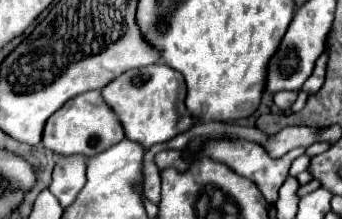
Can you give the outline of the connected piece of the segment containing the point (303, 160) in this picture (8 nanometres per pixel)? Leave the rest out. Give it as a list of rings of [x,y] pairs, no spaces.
[[[303,154],[297,157],[291,164],[289,175],[296,177],[301,172],[306,171],[310,165],[311,157]]]

